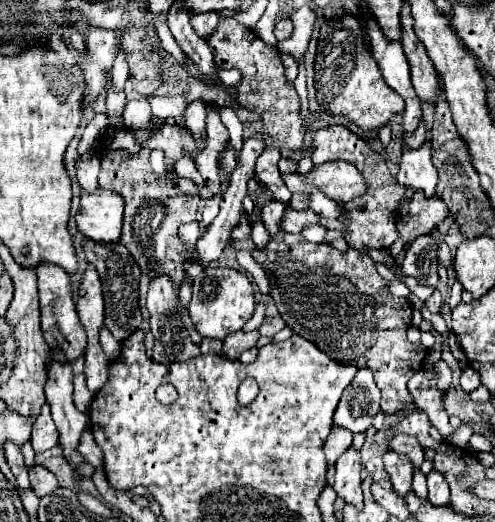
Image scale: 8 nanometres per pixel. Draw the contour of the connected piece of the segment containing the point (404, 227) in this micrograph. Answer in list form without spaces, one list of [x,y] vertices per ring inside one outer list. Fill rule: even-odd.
[[[415,192],[409,204],[409,220],[397,222],[397,230],[405,240],[413,240],[421,234],[433,232],[449,216],[447,206],[435,198],[425,198],[421,192]]]

